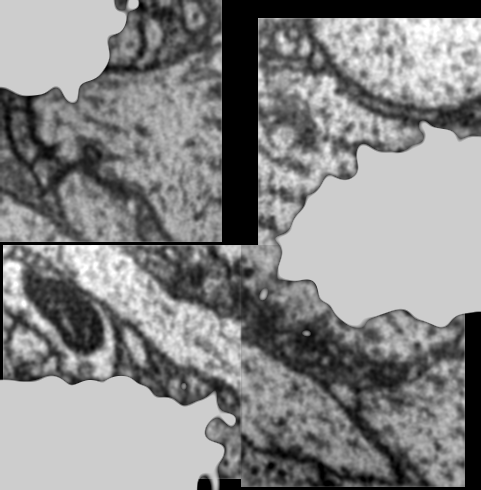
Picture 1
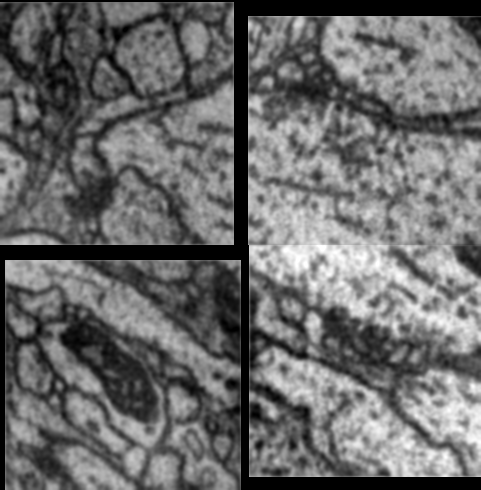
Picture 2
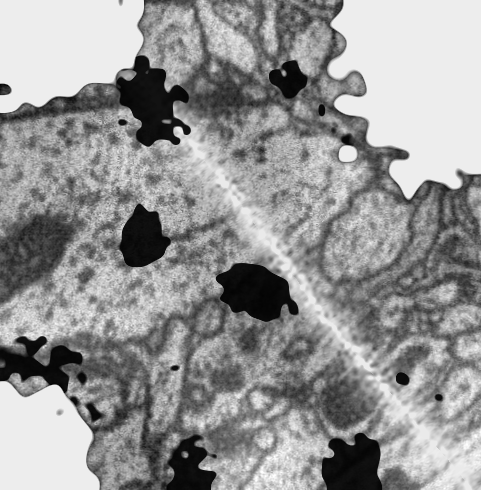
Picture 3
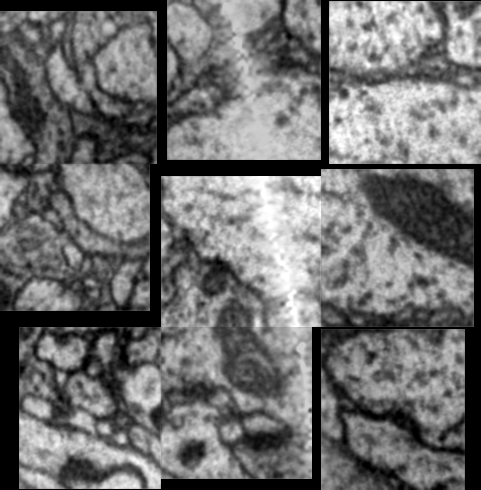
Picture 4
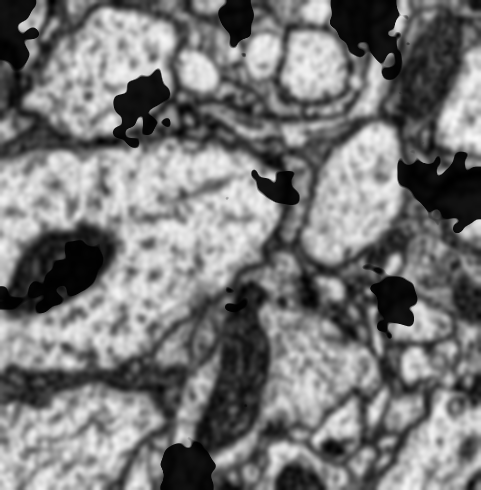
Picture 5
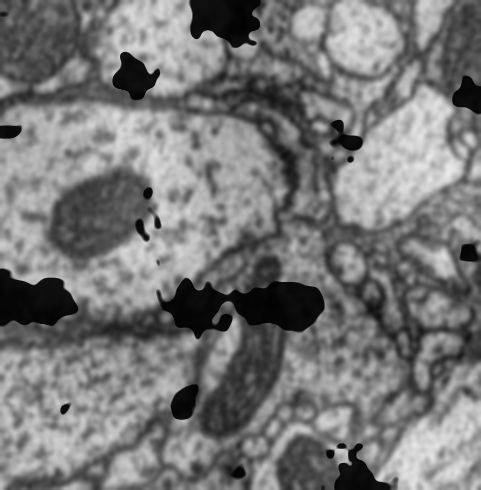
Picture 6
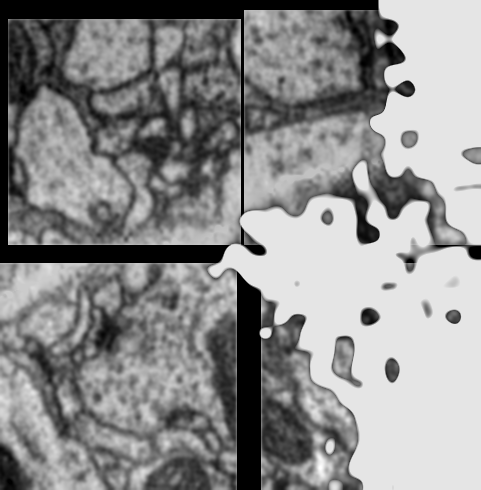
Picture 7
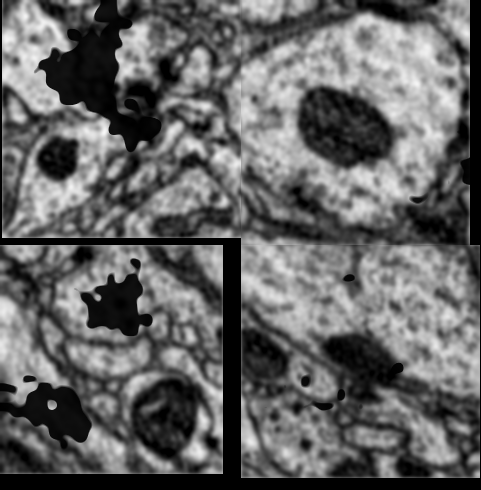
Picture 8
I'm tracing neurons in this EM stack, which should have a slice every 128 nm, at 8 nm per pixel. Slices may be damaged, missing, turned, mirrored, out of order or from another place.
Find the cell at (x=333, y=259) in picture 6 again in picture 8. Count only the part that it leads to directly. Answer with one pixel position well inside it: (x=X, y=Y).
(x=146, y=174)

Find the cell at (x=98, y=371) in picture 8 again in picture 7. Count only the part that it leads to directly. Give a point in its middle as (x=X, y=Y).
(x=97, y=436)

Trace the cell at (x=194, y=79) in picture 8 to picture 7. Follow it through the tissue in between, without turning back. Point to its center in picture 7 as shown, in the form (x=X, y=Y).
(x=172, y=170)

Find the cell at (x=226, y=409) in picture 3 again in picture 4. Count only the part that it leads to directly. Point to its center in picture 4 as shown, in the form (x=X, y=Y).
(x=198, y=329)

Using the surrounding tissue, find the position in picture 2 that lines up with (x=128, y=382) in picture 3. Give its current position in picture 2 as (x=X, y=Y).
(x=367, y=364)

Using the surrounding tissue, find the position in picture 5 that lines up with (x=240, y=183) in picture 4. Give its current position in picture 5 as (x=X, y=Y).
(x=223, y=202)

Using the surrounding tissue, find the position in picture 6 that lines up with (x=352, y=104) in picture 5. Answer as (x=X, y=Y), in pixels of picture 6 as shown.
(x=390, y=87)

